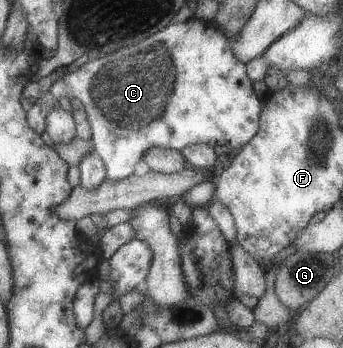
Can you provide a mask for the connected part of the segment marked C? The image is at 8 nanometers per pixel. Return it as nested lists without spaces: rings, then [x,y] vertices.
[[[192,17],[182,23],[169,23],[165,28],[158,30],[145,40],[123,47],[121,50],[117,50],[117,52],[101,55],[99,58],[95,58],[95,60],[87,59],[77,70],[73,70],[73,72],[66,70],[65,76],[61,76],[59,80],[53,82],[48,91],[54,99],[69,96],[69,99],[77,98],[77,100],[81,102],[91,132],[90,141],[102,158],[105,168],[105,179],[111,180],[111,182],[117,182],[117,180],[121,180],[121,178],[133,175],[133,166],[135,166],[136,161],[141,160],[141,156],[143,156],[149,148],[159,147],[180,151],[182,148],[185,148],[185,146],[191,144],[207,144],[207,146],[211,146],[211,148],[214,146],[227,146],[228,148],[239,146],[239,148],[241,148],[250,138],[253,138],[253,136],[257,134],[257,130],[259,130],[261,102],[255,95],[251,86],[252,84],[252,80],[249,80],[249,77],[247,77],[245,65],[233,54],[229,46],[228,37],[220,30],[217,30],[212,23]]]

